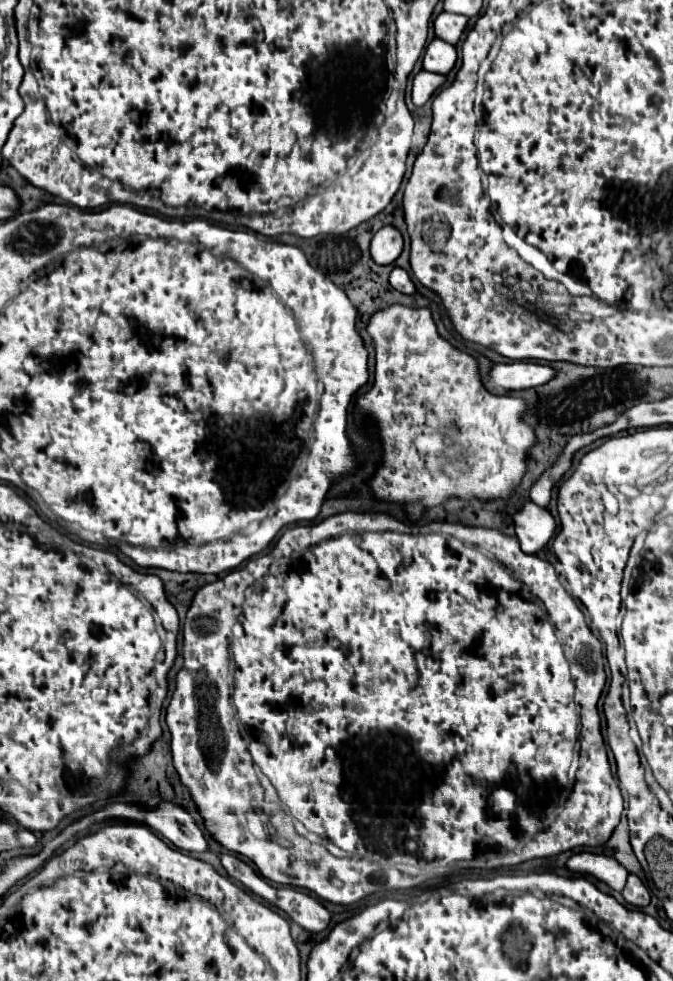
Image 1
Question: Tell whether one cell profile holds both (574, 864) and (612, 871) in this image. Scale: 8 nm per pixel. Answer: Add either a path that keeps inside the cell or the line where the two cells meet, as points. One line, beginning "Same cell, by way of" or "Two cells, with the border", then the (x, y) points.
Same cell, by way of (593, 867)

